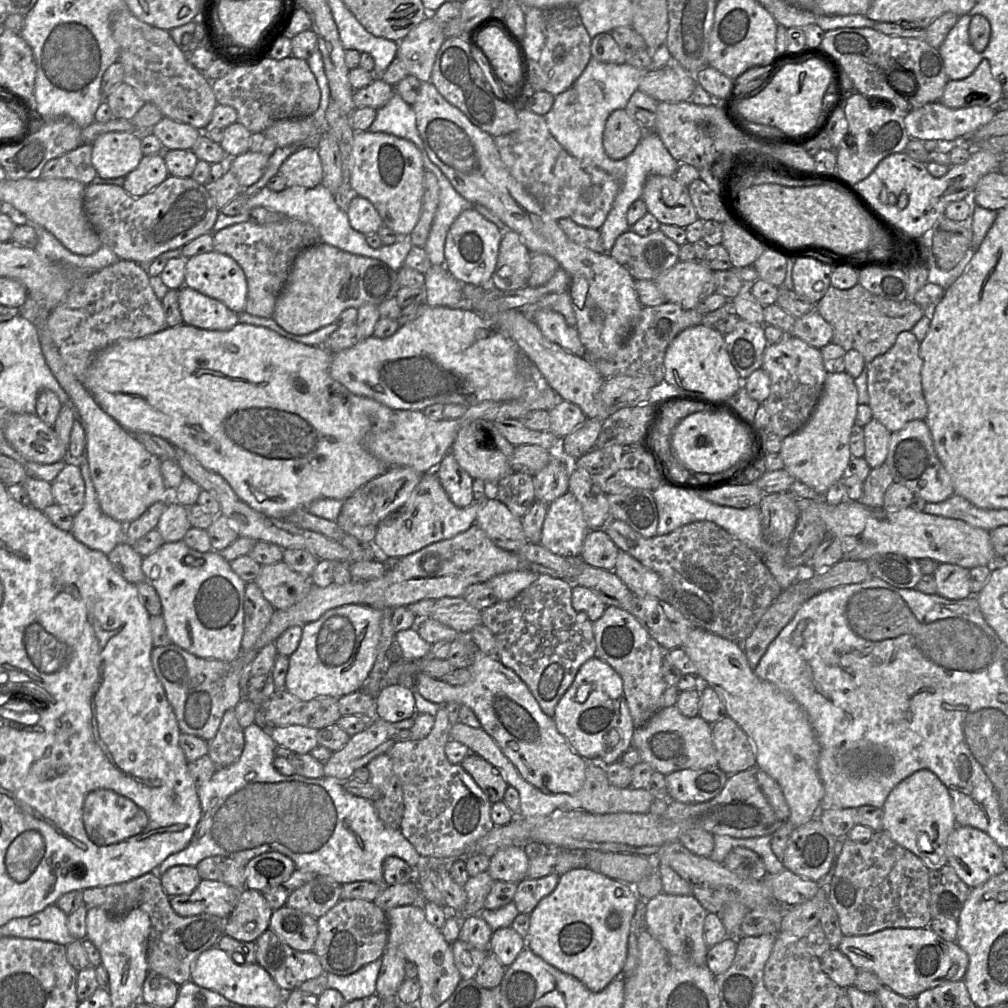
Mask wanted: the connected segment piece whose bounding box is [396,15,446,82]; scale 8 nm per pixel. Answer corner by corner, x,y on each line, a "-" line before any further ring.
431,15
427,16
398,43
396,58
402,61
409,75
415,76
420,82
431,81
436,55
445,39
439,24

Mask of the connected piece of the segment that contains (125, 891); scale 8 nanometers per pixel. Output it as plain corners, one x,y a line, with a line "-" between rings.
150,872
133,880
82,891
83,904
88,908
101,908
112,917
122,917
133,909
141,909
150,918
151,927
147,943
148,973
153,972
170,979
178,986
191,978
191,966
207,949
216,946
223,933
226,919
211,914
182,917
170,905
159,874

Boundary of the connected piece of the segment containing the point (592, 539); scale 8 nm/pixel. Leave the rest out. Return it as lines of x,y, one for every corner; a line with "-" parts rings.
603,529
590,530
584,539
580,558
586,564
613,571
619,549

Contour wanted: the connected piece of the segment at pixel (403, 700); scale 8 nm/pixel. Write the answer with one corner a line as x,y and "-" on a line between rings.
401,685
384,687
376,695
376,717
395,723
416,715
412,691

